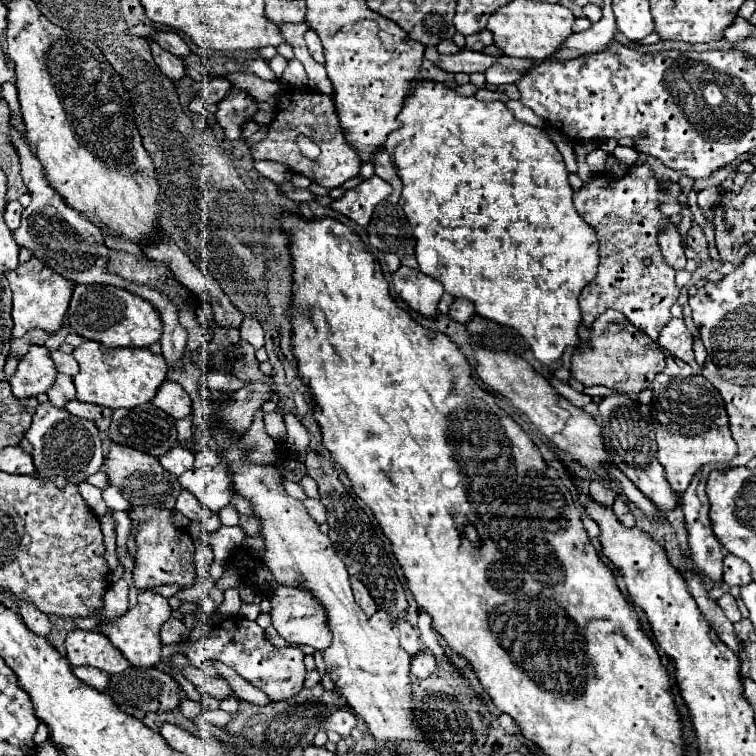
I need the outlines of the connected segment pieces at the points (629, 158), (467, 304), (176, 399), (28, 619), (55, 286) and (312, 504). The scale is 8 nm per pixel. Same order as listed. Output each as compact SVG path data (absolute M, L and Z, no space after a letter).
M618 145L612 155L618 162L631 166L636 162L638 152L632 147Z
M455 299L449 309L449 317L457 323L467 323L473 315L475 315L475 305L469 299Z
M169 379L161 385L153 403L159 409L163 409L167 415L171 415L173 419L183 419L191 415L191 397L187 395L187 391L183 391L179 383L169 381Z
M19 601L19 613L23 617L23 623L27 625L27 629L35 635L41 635L41 637L47 637L49 631L51 631L51 623L47 619L45 613L37 611L35 607L29 607L29 603L21 603Z
M31 257L27 263L21 263L17 269L7 271L7 281L13 291L13 337L25 335L33 327L41 327L49 331L49 335L55 335L63 327L63 317L69 307L73 281L65 279L63 275L57 275L53 269L45 267L37 257Z
M305 499L303 505L305 505L305 509L309 511L309 515L311 515L319 525L327 521L327 511L325 511L325 507L323 507L323 503L321 503L319 499Z

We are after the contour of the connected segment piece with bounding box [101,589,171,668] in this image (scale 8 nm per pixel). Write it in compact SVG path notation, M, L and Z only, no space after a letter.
M147 589L139 595L139 603L127 611L125 615L117 617L115 621L103 623L101 633L105 633L111 643L123 653L123 656L135 667L155 667L161 661L161 639L159 627L171 617L171 607L165 597Z

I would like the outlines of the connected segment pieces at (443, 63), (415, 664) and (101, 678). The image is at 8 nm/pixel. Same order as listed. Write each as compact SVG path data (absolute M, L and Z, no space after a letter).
M461 49L455 55L439 55L439 69L447 73L475 73L475 71L485 71L497 61L497 57L485 55L485 53L475 53L469 49Z
M431 653L417 655L417 659L411 659L411 675L417 679L425 679L435 669L435 657Z
M71 667L71 671L79 681L83 681L99 691L101 691L101 687L105 687L105 683L109 683L109 675L105 671L97 671L93 667Z

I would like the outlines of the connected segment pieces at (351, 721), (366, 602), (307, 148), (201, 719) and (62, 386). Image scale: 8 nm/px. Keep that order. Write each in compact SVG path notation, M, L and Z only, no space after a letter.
M335 711L325 719L325 729L335 731L343 737L347 737L355 725L357 725L357 719L351 711Z
M351 577L351 589L353 589L353 597L357 601L357 605L367 613L367 615L373 615L377 611L377 605L373 603L367 587L357 579L357 577Z
M299 135L299 137L297 137L297 143L299 143L299 149L301 149L301 153L303 153L305 157L309 157L309 159L315 159L315 157L319 155L319 151L317 151L317 145L315 145L311 139L305 139L303 135Z
M217 709L217 711L205 711L205 713L201 713L199 717L195 717L193 721L197 723L197 727L199 727L201 723L211 723L211 725L215 725L215 727L225 727L225 725L231 721L231 715L225 713L225 711L221 711L221 709Z
M57 371L57 379L55 379L55 383L49 387L47 395L49 395L49 401L51 401L53 405L57 405L57 407L63 407L67 401L75 399L75 387L73 387L71 377Z

